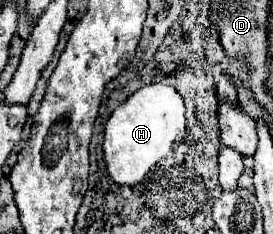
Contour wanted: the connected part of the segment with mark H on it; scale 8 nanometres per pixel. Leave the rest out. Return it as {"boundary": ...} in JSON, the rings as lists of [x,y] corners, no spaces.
{"boundary":[[[151,83],[123,101],[105,125],[105,165],[111,179],[119,185],[139,183],[156,165],[173,151],[173,139],[185,137],[185,105],[175,87]]]}

